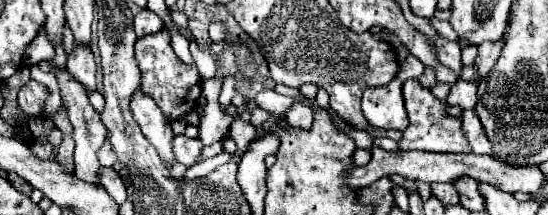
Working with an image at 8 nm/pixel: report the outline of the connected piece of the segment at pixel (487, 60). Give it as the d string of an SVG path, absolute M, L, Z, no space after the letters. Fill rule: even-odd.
M506 38L496 40L494 44L486 42L486 44L480 44L480 46L478 46L478 58L476 58L476 66L478 66L478 70L480 70L480 78L482 78L482 76L486 76L486 74L490 72L490 68L496 64L498 54L502 52L504 44L506 44Z

